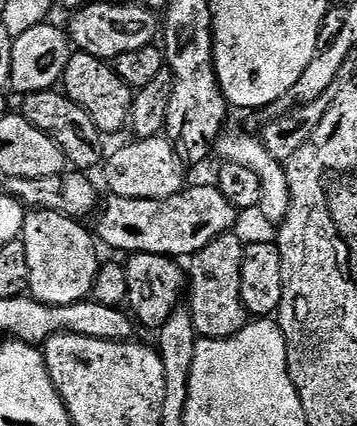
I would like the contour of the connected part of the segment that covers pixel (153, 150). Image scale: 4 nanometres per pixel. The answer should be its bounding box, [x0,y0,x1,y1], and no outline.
[105,135,188,199]

